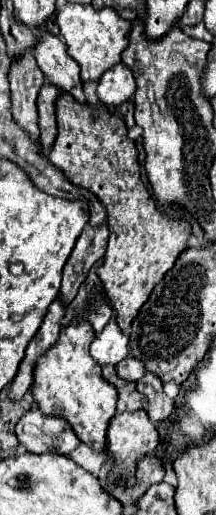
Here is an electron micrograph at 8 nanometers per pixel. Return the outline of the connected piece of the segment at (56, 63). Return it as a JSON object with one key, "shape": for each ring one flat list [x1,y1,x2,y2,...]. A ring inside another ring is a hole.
{"shape":[[39,28,39,32,39,42,33,48,33,56,39,68,51,80,51,84,73,94,77,102,85,102,81,88,83,82,79,78,79,64,67,54,67,44,45,28]]}

